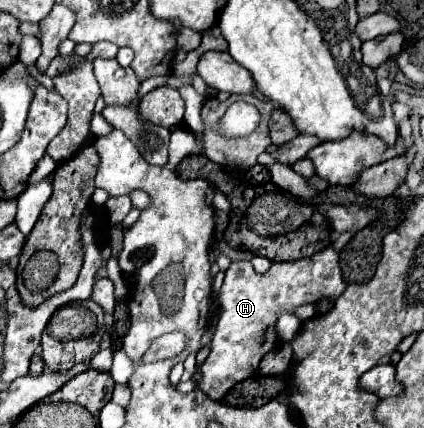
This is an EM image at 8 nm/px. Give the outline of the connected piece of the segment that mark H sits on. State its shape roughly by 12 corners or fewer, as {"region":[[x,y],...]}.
{"region":[[339,254],[233,262],[199,390],[221,398],[279,342],[275,312],[345,290]]}

